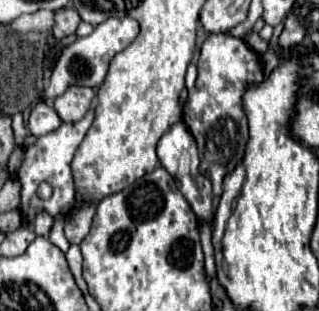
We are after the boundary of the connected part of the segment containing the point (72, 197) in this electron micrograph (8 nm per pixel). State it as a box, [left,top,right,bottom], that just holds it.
[18,109,94,225]

